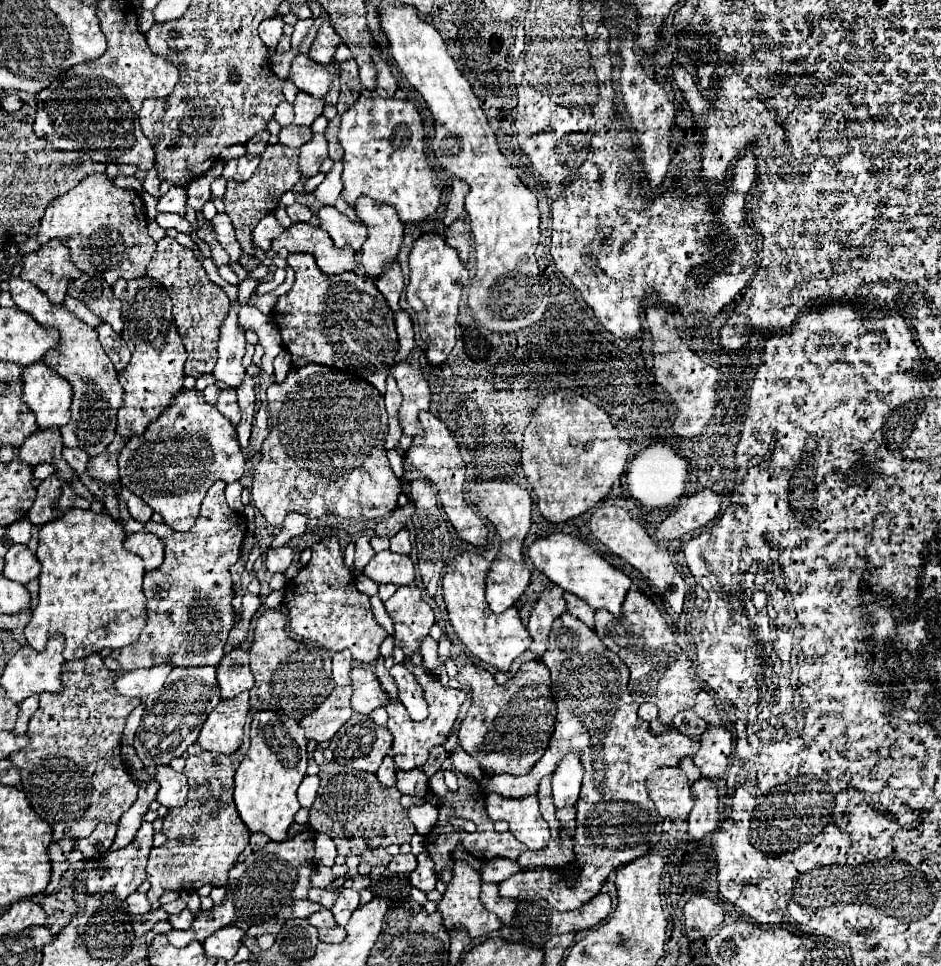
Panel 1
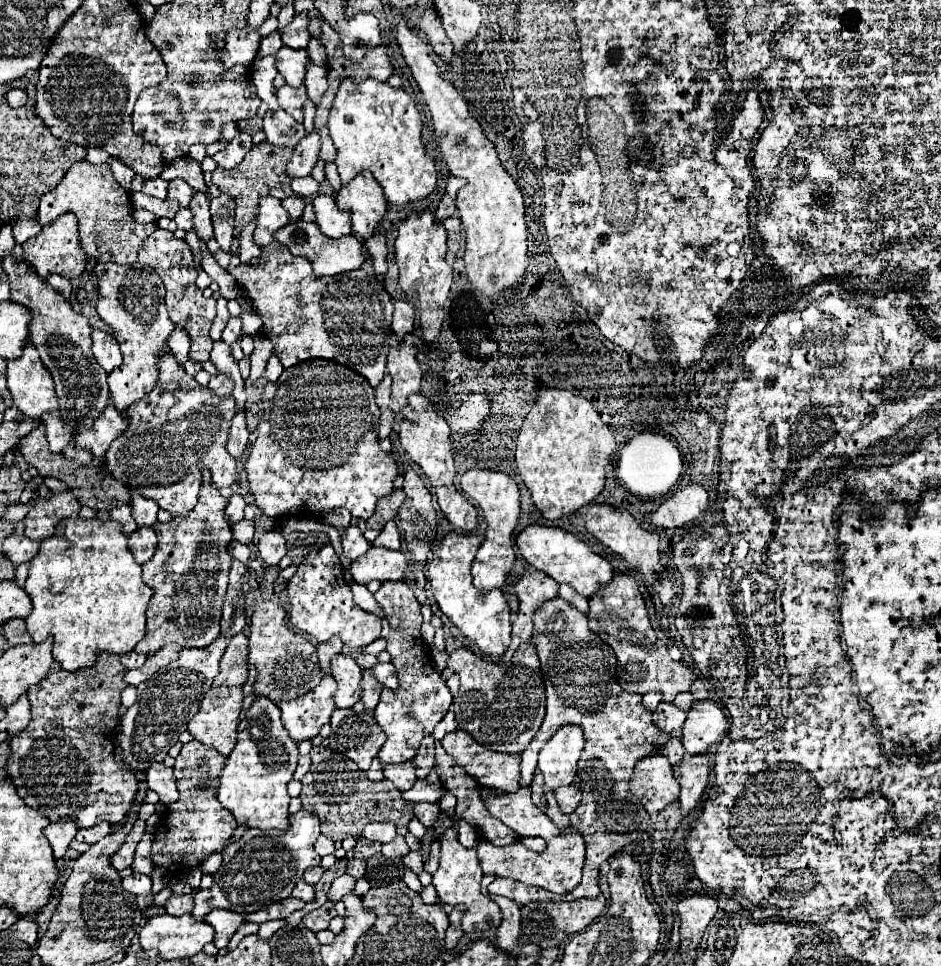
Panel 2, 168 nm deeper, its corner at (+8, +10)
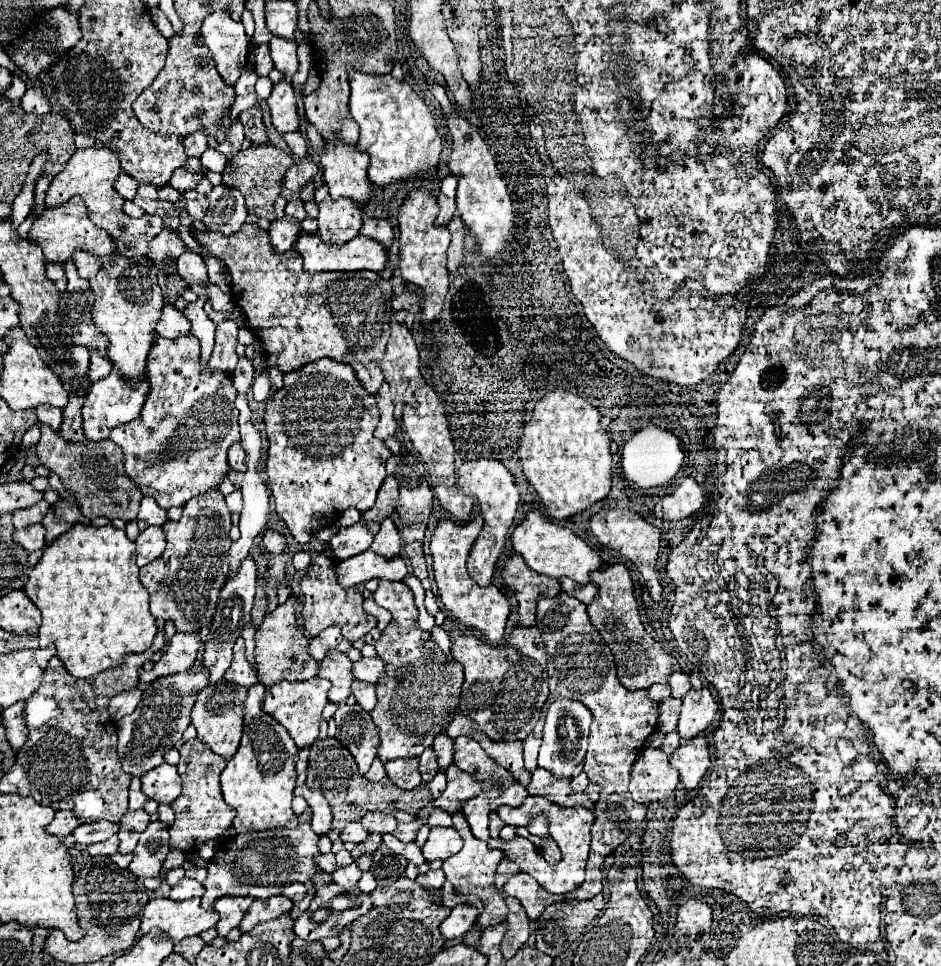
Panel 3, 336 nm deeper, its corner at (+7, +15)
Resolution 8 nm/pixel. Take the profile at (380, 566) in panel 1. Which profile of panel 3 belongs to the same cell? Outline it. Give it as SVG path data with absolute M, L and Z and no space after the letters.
M365 550L353 558L337 562L339 584L343 588L351 588L359 582L367 582L373 578L387 578L387 580L403 580L407 576L407 564L403 556L383 558L373 550Z

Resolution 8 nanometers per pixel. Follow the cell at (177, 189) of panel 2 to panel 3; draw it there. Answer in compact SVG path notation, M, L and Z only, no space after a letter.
M181 166L181 168L171 176L171 182L169 182L169 184L171 184L175 190L179 190L179 192L195 190L203 176L205 176L203 172L191 172L191 170L187 170L187 168Z

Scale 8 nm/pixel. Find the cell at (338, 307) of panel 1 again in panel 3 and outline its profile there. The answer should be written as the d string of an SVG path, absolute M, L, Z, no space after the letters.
M243 224L239 232L231 236L223 236L221 232L195 230L199 244L207 246L211 254L215 254L231 272L231 292L237 306L245 312L251 332L261 338L261 344L267 354L269 366L277 366L281 372L291 372L295 368L305 366L307 362L315 362L319 358L331 358L337 362L351 364L367 388L367 392L375 394L383 384L381 358L385 354L385 344L389 338L389 322L393 318L393 290L391 284L371 270L357 272L307 272L303 270L303 258L295 250L287 250L285 254L275 252L270 244L268 232L261 230L257 224Z

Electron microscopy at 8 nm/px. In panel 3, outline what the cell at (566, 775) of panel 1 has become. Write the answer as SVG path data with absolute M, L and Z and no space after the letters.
M555 700L545 716L545 728L543 728L543 744L539 750L539 766L549 770L557 778L569 780L575 766L583 762L587 752L587 738L589 738L589 724L591 724L591 712L575 702L575 700Z

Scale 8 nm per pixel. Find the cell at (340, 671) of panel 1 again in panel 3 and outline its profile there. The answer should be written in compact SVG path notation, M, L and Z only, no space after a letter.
M331 626L331 628L323 630L319 636L315 636L315 638L309 640L309 654L311 654L317 662L321 662L321 660L325 658L325 654L327 654L329 650L337 648L337 644L339 644L341 640L343 640L341 628Z

